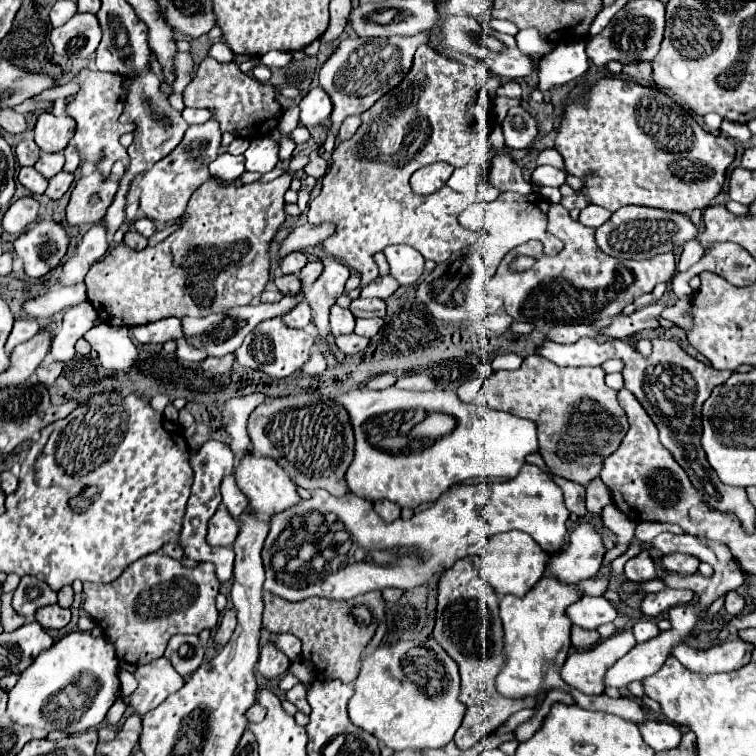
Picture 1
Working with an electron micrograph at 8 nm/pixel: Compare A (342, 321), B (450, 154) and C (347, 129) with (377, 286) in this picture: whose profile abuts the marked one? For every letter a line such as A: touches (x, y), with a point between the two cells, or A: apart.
A: apart
B: touches (370, 281)
C: apart

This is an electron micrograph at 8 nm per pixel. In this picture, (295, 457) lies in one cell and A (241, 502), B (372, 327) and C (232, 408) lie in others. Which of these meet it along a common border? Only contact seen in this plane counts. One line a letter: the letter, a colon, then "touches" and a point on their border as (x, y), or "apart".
A: apart
B: apart
C: touches (247, 424)

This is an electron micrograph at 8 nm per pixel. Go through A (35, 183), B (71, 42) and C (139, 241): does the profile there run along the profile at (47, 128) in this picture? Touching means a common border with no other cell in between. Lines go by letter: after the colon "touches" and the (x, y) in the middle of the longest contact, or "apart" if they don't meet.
A: apart
B: apart
C: apart

